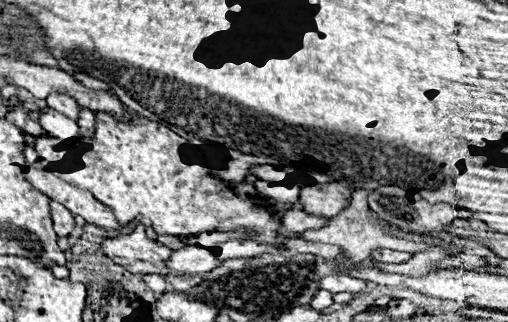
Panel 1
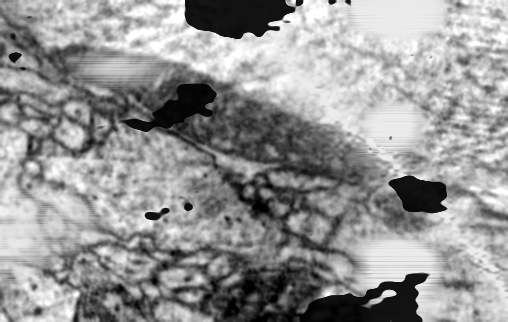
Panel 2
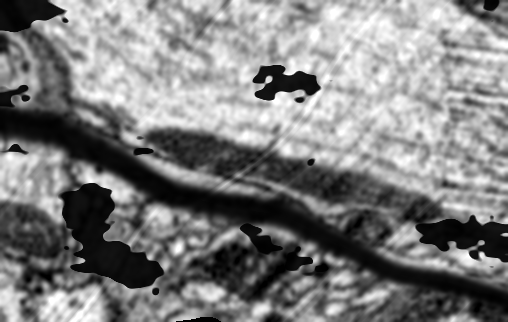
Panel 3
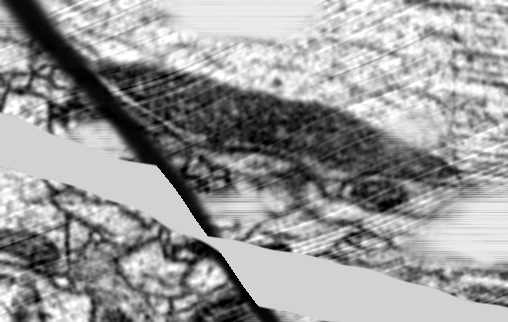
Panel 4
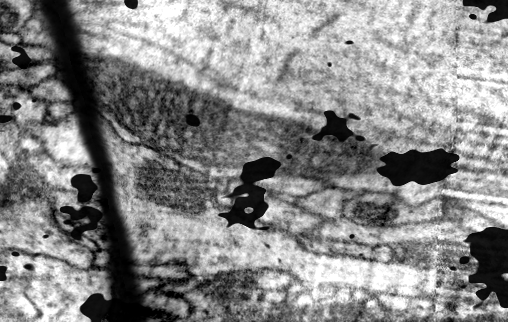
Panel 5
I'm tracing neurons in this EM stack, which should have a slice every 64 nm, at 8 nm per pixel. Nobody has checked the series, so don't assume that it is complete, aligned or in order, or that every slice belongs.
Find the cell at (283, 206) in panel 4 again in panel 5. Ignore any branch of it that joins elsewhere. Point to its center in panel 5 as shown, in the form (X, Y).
(328, 203)

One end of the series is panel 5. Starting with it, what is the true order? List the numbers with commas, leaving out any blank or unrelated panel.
5, 2, 1, 4, 3

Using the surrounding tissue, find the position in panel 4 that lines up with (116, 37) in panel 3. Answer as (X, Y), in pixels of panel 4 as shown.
(115, 7)

